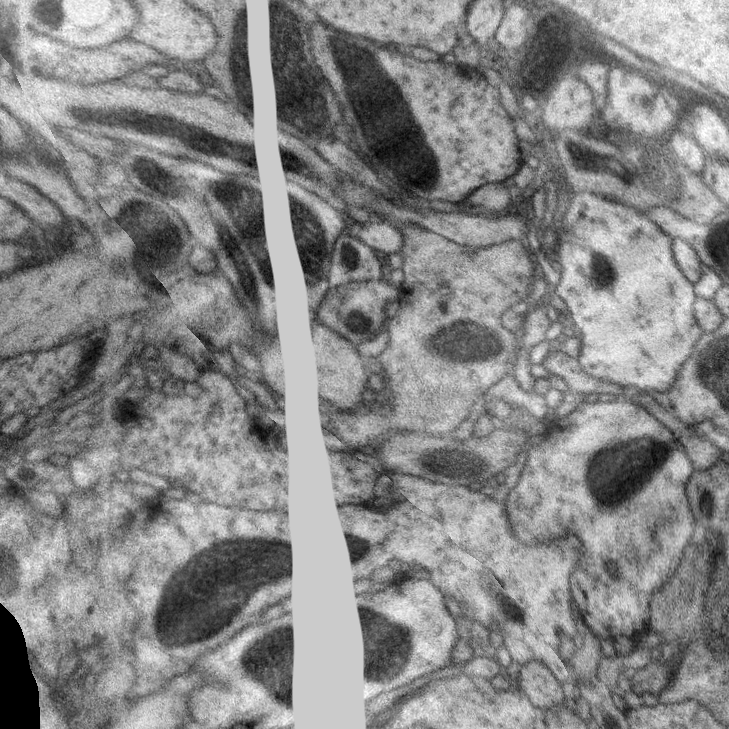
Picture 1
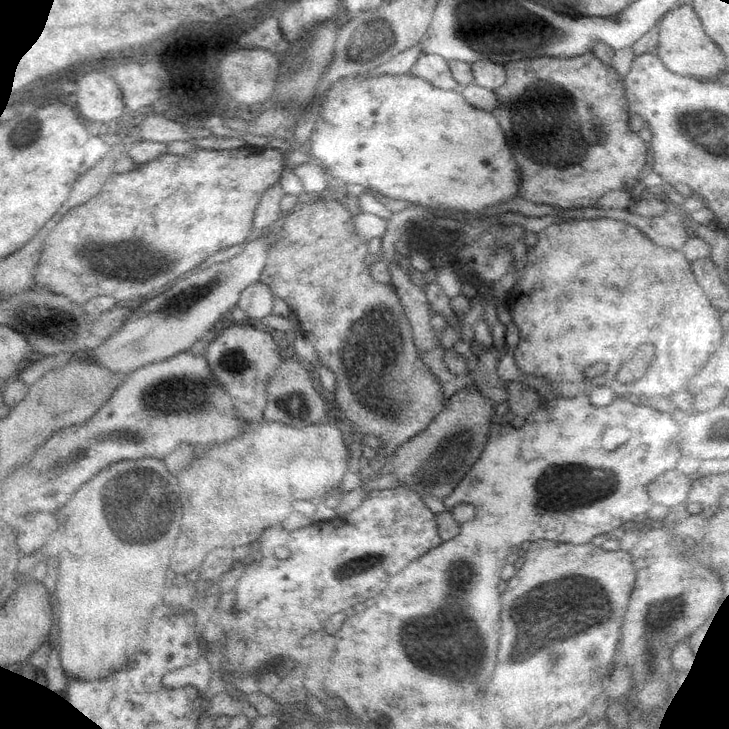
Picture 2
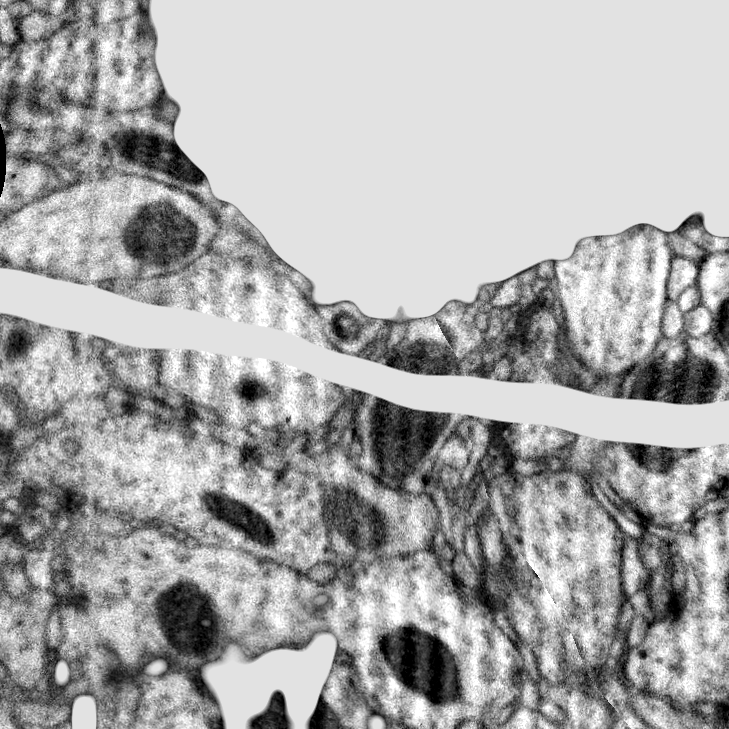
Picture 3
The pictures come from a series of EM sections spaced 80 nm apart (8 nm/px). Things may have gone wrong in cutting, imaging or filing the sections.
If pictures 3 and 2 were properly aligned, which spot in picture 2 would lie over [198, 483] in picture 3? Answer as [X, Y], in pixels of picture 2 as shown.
[321, 573]

